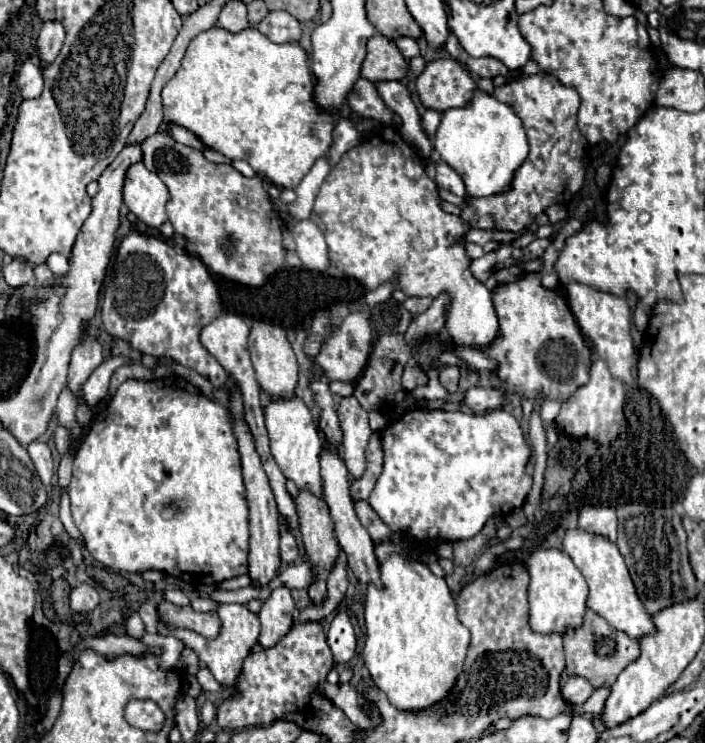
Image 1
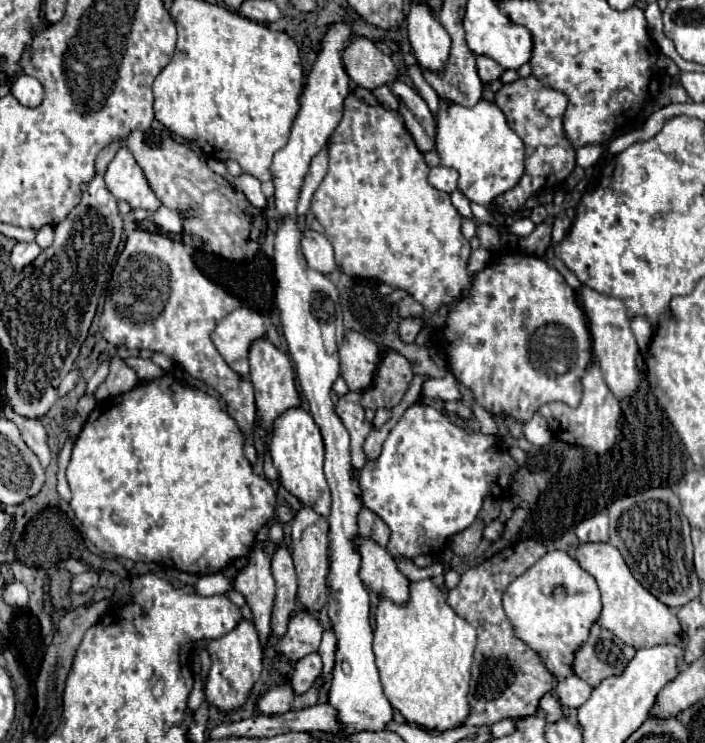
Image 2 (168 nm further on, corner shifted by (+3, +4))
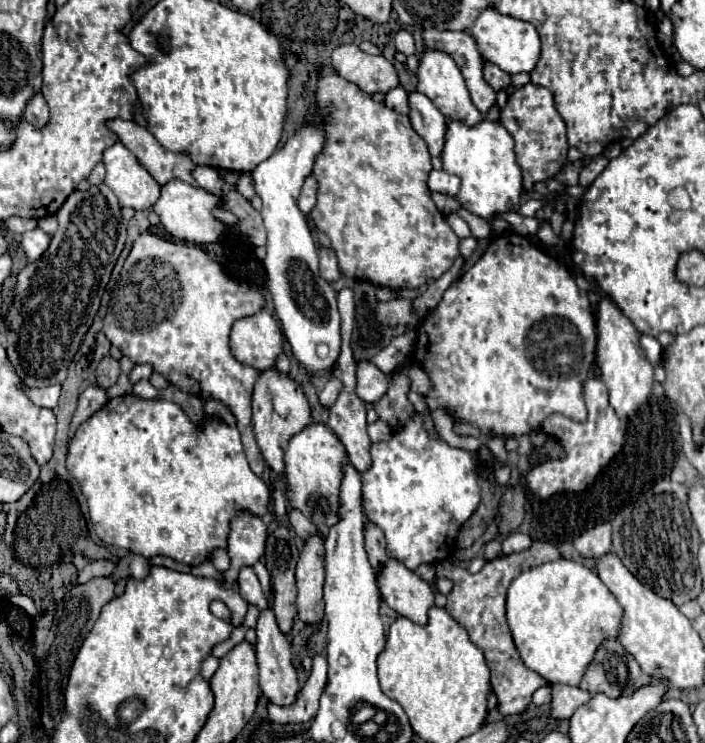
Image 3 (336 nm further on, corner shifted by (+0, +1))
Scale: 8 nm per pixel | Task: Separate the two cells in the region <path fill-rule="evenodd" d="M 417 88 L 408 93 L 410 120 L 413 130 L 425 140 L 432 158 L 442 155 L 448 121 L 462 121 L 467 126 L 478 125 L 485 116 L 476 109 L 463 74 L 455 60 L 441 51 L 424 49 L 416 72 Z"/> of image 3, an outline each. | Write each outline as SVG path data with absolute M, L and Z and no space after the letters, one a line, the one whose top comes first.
M425 48L420 57L416 76L417 92L429 97L432 104L435 104L435 107L443 113L448 121L462 121L467 126L474 126L484 119L485 116L480 113L479 109L476 109L470 97L463 74L455 64L455 60L447 53Z
M408 93L413 130L425 140L432 158L442 155L448 119L423 93Z

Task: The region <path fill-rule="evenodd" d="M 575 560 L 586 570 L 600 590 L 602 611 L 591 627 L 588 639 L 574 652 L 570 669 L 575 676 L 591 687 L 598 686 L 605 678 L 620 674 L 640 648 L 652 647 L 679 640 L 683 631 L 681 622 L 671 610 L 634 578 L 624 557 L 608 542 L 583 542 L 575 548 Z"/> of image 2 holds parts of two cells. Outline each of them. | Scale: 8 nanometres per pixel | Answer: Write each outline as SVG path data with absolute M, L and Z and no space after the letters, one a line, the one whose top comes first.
M608 542L579 543L575 548L575 560L594 578L600 590L602 611L597 621L600 626L612 632L622 642L633 646L635 650L675 643L679 640L680 631L684 629L676 617L675 610L662 604L651 592L644 589L630 572L620 551L612 544Z
M595 622L588 639L574 652L570 669L575 676L595 687L605 678L623 672L628 662L636 655L636 651L633 646L622 642Z

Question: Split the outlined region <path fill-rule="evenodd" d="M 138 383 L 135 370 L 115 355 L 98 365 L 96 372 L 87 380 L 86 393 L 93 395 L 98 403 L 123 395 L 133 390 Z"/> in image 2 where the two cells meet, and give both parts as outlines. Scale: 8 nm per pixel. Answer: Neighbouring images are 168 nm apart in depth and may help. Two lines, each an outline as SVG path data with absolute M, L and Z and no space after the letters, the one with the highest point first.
M115 355L111 357L109 374L104 383L93 392L96 402L107 401L111 397L118 397L135 388L139 383L138 374L128 364Z
M111 359L104 360L98 365L98 369L94 372L93 376L87 380L86 393L93 395L93 392L99 388L101 384L104 383L104 379L107 378L109 374Z

